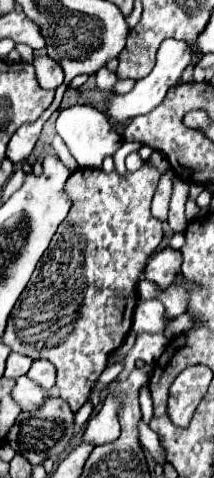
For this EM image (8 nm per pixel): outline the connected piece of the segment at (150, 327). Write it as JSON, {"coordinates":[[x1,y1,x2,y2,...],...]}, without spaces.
{"coordinates":[[147,299,139,301,133,313,133,331,135,333,163,333,167,327,167,321,163,319,165,307,159,299]]}

